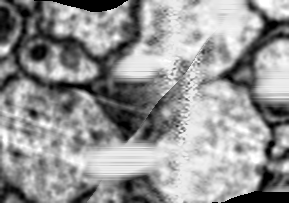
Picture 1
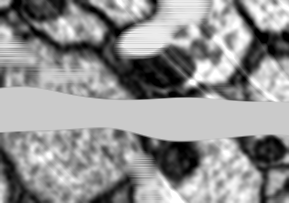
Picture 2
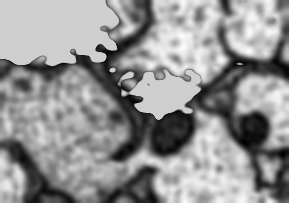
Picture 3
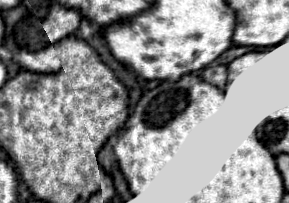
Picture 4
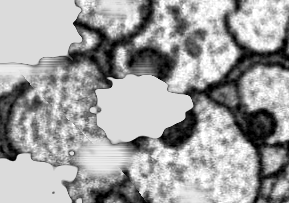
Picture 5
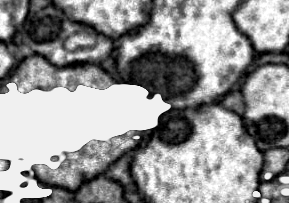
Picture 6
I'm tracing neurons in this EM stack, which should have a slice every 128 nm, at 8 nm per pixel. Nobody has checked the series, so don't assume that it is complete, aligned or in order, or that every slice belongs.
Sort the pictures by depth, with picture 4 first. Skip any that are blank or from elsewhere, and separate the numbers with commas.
4, 3, 5, 2, 6, 1

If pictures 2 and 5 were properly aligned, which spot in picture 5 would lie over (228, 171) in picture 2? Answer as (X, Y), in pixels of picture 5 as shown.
(220, 140)

